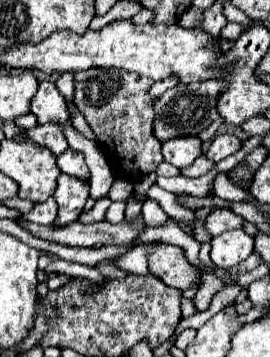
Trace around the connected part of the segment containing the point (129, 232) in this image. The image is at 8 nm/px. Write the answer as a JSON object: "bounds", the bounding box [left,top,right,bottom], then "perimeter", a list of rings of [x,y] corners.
{"bounds":[17,216,145,246],"perimeter":[[[138,216],[132,222],[121,222],[121,224],[109,224],[107,220],[83,224],[75,220],[75,224],[67,224],[67,228],[55,228],[55,226],[39,226],[25,220],[17,220],[19,226],[29,230],[37,238],[69,244],[69,246],[105,246],[105,244],[129,244],[133,242],[141,228],[145,226],[143,218]]]}

